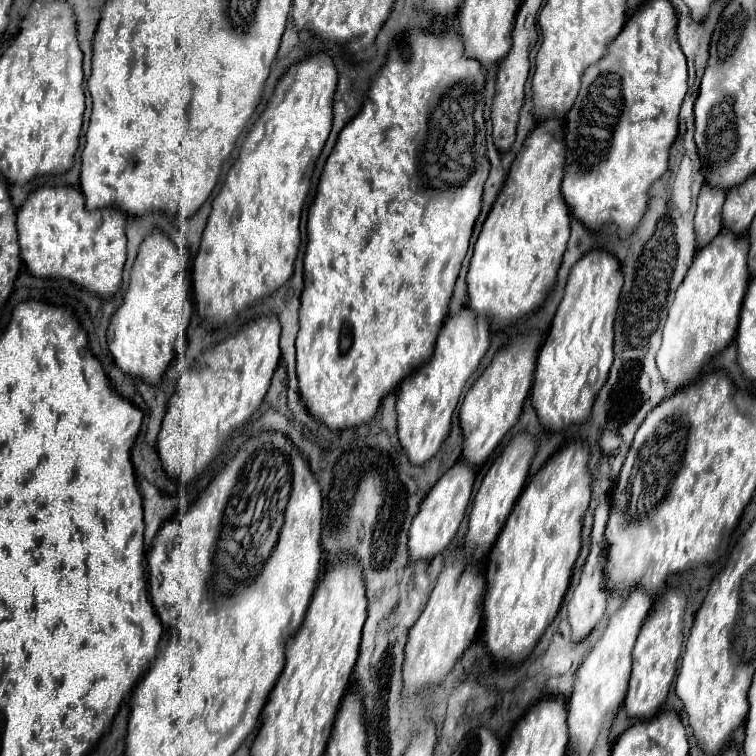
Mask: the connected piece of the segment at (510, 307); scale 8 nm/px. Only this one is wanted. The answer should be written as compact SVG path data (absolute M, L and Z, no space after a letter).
M555 118L539 122L533 132L527 136L523 150L517 154L509 178L489 212L481 234L475 244L471 266L467 272L467 292L469 306L479 316L487 316L493 328L503 328L525 314L535 312L547 298L551 286L555 284L557 270L561 266L563 252L569 240L569 208L561 194L561 180L565 166L565 142L563 142L563 124Z

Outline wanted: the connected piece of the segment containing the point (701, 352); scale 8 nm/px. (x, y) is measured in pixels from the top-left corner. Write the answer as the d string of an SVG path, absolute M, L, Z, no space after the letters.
M723 228L715 242L709 242L697 252L669 308L669 318L663 328L663 342L657 352L657 368L671 392L693 382L703 364L717 352L725 350L733 340L747 284L747 238L735 236L731 230Z

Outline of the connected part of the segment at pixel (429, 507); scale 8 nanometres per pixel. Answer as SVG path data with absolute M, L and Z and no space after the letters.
M459 460L447 474L441 476L441 480L431 488L431 492L425 496L425 500L419 506L419 512L413 518L413 524L409 528L409 556L411 560L429 560L441 554L451 540L457 534L457 528L465 516L471 490L473 490L473 480L475 472L473 468L465 462Z

